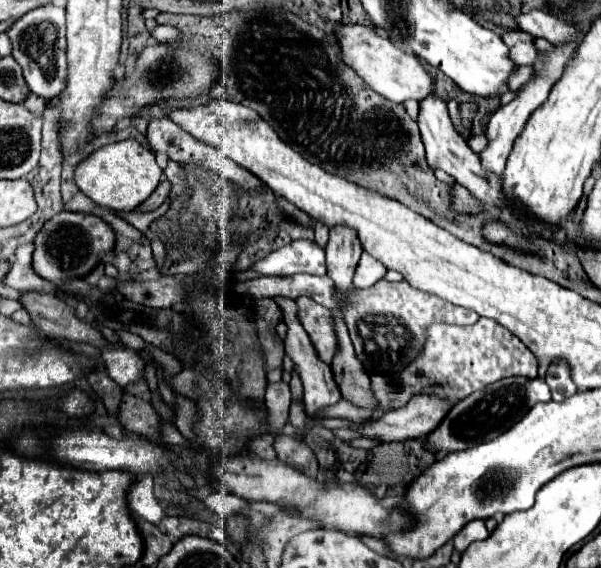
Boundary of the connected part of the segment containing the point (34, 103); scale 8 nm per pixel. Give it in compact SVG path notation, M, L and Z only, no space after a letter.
M31 93L23 105L25 105L25 109L27 109L29 113L33 113L33 115L43 115L43 111L45 111L45 105L47 105L47 103L45 103L45 99L35 97L35 95Z

